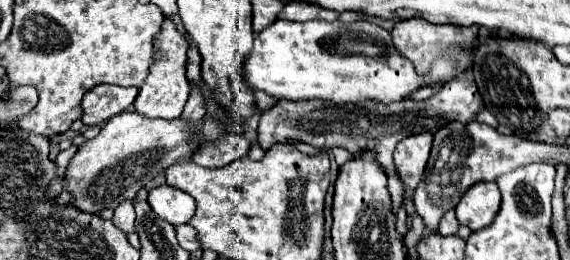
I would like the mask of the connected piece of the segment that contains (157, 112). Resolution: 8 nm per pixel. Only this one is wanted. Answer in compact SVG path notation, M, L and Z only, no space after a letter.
M165 19L161 27L161 35L157 37L157 61L153 63L149 77L145 79L143 87L139 89L139 95L135 99L137 113L145 117L161 117L161 119L177 119L183 113L183 107L189 99L191 85L185 77L185 61L187 61L187 39L175 29L175 25Z

